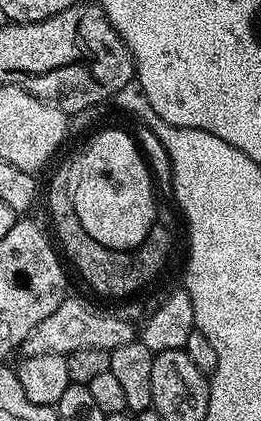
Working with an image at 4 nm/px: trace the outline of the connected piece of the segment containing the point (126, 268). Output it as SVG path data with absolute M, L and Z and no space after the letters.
M63 187L53 190L52 197L48 200L48 212L52 215L51 231L63 259L76 267L77 274L98 295L109 296L112 300L132 296L139 288L146 287L163 270L164 263L172 252L172 236L166 229L160 228L161 226L152 227L147 238L137 248L129 248L126 252L119 252L94 242L94 238L90 238L90 234L82 230L82 222L78 222L78 214L74 214L74 206Z

